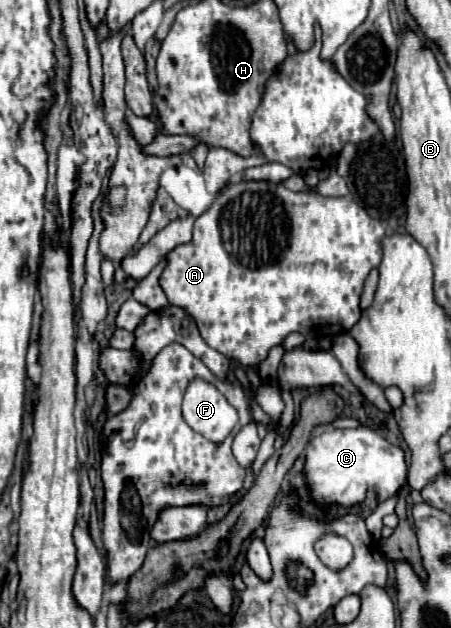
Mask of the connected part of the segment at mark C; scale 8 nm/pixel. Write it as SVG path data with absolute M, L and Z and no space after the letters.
M369 428L325 430L311 438L311 448L307 450L305 478L311 486L313 498L323 506L353 506L363 502L367 488L373 488L379 500L389 500L407 484L407 474L409 464L405 460L405 452Z

